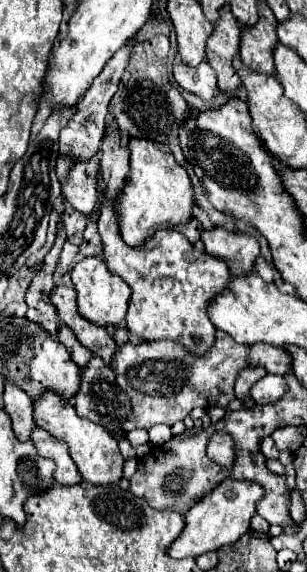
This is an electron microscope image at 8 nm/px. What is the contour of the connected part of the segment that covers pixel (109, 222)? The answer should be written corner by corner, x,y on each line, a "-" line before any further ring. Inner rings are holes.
106,125
106,133
102,139
102,179
106,183
102,197
102,213
98,217
98,233
102,237
104,261
108,271
120,275
132,289
130,307
126,315
128,331
132,335
142,337
142,341
158,341
172,339
194,355
202,355
214,343
214,325
206,315
206,305
210,303
216,291
224,289
224,283
230,279
228,265
216,257
198,251
182,233
176,229
160,229
156,235
148,237
142,245
130,247
120,239
120,229
116,223
114,197
120,193
126,175
128,175
128,151
120,145
118,125
-
170,243
170,245
168,245
-
166,249
166,255
164,255

